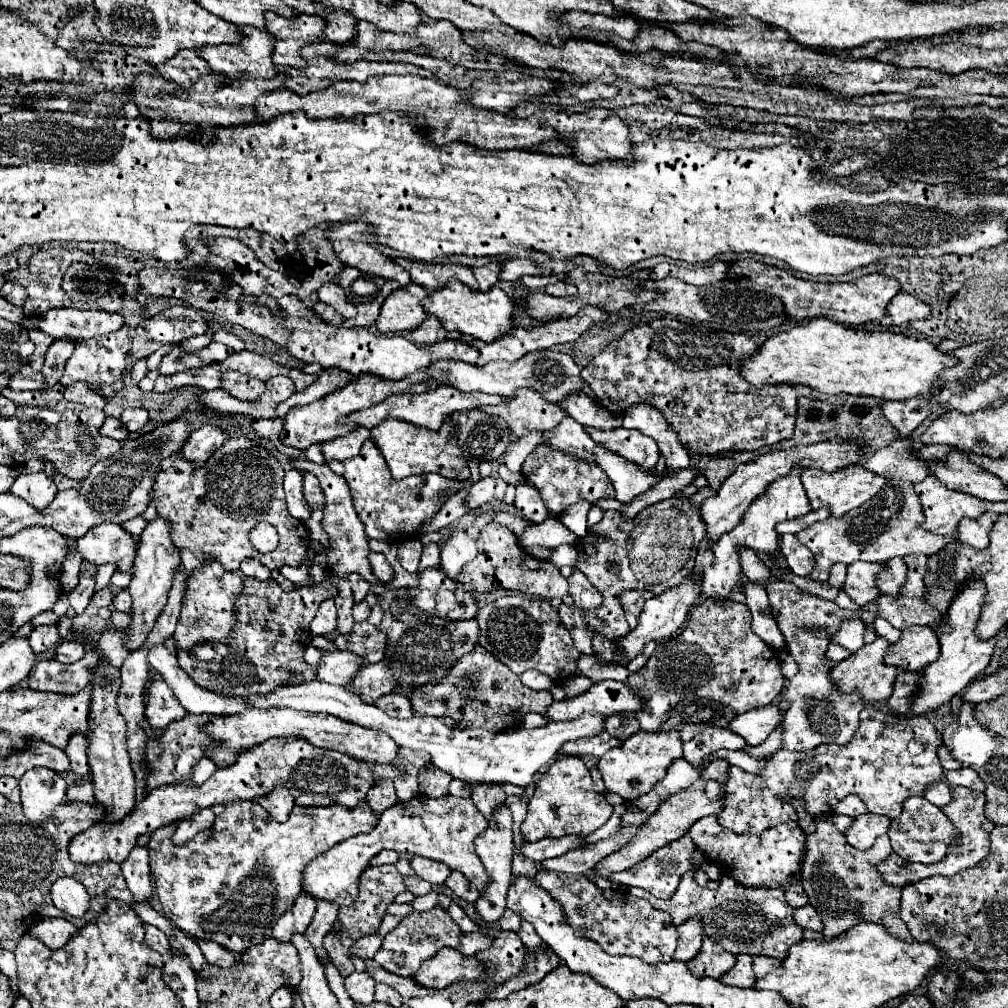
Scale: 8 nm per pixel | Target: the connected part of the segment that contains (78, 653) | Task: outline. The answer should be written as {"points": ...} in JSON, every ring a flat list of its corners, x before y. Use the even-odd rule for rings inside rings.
{"points":[[74,638,74,640,64,640,64,642,60,642,58,644,58,648,56,648,56,660,58,662,64,662,64,664,74,664,74,662,78,662,80,658,84,656,84,644,78,640,78,638]]}

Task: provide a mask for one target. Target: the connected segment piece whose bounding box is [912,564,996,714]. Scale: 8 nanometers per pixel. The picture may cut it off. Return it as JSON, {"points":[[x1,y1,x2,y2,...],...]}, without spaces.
{"points":[[988,564,976,566,976,570,972,572,974,576,964,580,964,584,960,584,954,600,950,602,948,616,946,616,948,632,942,632,938,636,938,640,940,640,940,658,936,662,928,664,922,670,924,678,922,678,920,688,918,688,918,696,914,698,914,704,912,704,914,714,926,714,926,712,938,708,940,704,948,702,954,694,960,694,988,666,988,662,994,654,994,648,996,648,996,638,980,640,976,636,976,624,978,624,978,618,980,618,980,608,986,604,984,602,986,590,984,590,984,582,982,582,980,576,986,574,988,570,990,570]]}

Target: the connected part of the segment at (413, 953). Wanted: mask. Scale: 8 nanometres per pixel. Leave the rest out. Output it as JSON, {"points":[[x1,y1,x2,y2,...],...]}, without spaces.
{"points":[[436,906,428,912,410,912,398,926,396,930,392,930,386,938,382,948,378,950,378,954,374,956,374,960,388,972,398,974,398,976,414,976,420,968,420,964,428,958,432,958,438,950,442,950,444,946,452,946,456,948,460,944,462,938,462,930,458,928,458,924,450,918,448,910,442,906]]}

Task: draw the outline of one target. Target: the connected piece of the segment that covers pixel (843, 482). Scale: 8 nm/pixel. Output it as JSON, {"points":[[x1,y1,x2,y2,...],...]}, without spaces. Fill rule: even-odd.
{"points":[[860,464,842,468,842,470,836,470,836,472,830,472,830,474,828,472,814,470,814,468,804,468,802,474,800,474,800,478,802,478,802,486,804,486,806,494,808,494,808,500,810,500,812,510,828,508,832,518,842,518,846,512,862,506,864,502,868,502,886,484,884,478,868,472]]}

